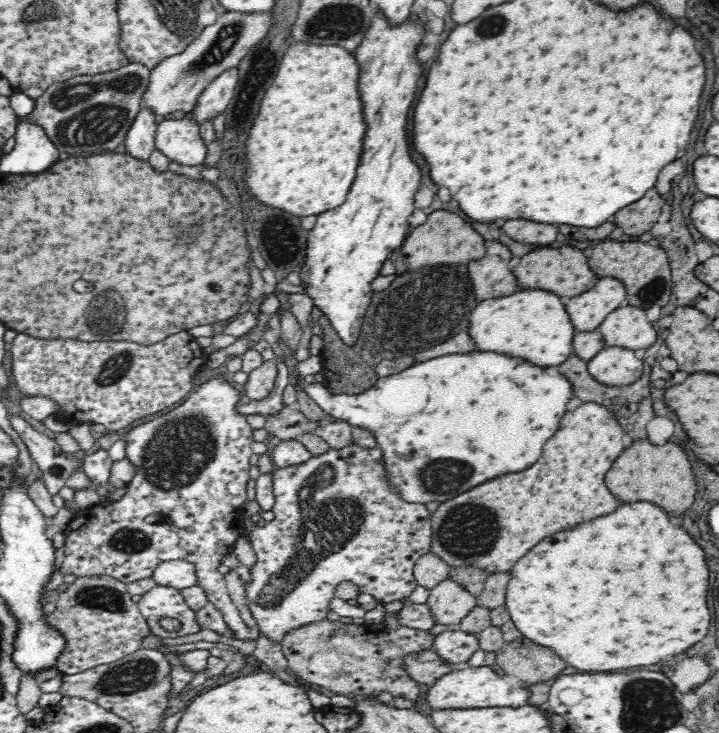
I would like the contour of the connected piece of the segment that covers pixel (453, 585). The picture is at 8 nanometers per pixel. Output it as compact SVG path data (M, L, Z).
M446 577L432 590L426 605L432 613L434 624L454 626L475 607L475 596L460 587L454 579Z

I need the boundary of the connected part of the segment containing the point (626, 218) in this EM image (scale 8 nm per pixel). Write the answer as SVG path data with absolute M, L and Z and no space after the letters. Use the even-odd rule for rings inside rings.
M652 188L642 198L619 210L612 221L615 227L622 228L624 234L638 237L648 232L658 222L660 210L666 202L670 202L670 199Z

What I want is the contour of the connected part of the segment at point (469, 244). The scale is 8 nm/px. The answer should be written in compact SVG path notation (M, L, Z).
M438 210L428 216L428 221L410 232L400 247L400 254L394 263L395 272L402 274L408 270L420 270L424 266L467 265L469 262L481 259L486 252L484 238L472 230L468 222L460 216Z

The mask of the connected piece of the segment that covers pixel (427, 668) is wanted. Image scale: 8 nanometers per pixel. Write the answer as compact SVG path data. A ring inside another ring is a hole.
M429 649L405 655L403 670L417 683L432 685L455 668L445 664L436 652Z

